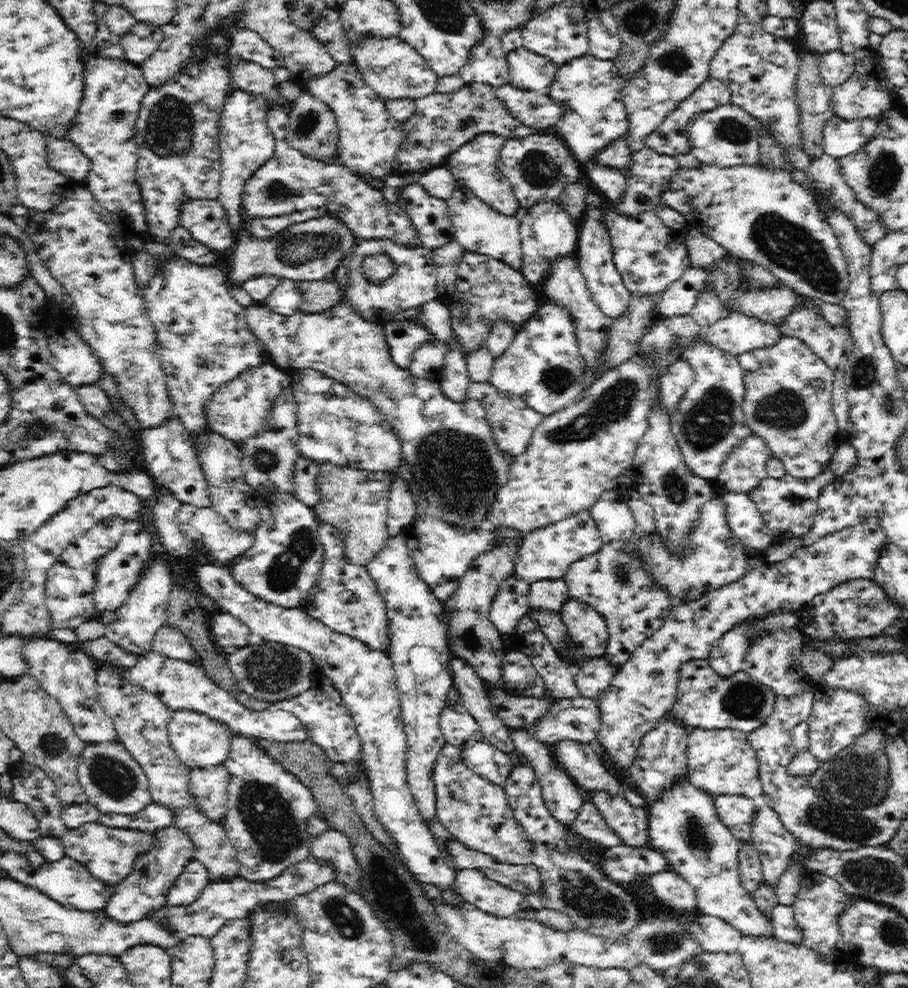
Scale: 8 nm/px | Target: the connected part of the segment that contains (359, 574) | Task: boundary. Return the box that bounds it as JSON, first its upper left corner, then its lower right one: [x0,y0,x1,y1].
[303,523,391,654]

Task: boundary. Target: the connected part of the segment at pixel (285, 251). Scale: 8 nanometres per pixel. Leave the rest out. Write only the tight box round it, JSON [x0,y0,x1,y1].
[227,213,359,286]

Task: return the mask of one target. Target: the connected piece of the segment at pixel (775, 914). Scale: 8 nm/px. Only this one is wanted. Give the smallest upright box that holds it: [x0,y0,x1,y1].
[766,903,804,946]

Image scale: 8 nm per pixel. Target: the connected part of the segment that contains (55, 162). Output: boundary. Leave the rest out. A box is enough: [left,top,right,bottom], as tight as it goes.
[46,138,90,183]

